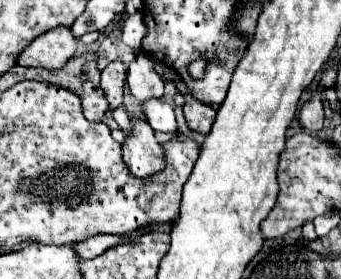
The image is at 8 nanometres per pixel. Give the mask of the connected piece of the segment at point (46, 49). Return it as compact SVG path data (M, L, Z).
M56 27L36 37L18 57L18 65L60 69L70 57L74 57L76 47L78 41L72 31L68 27Z

